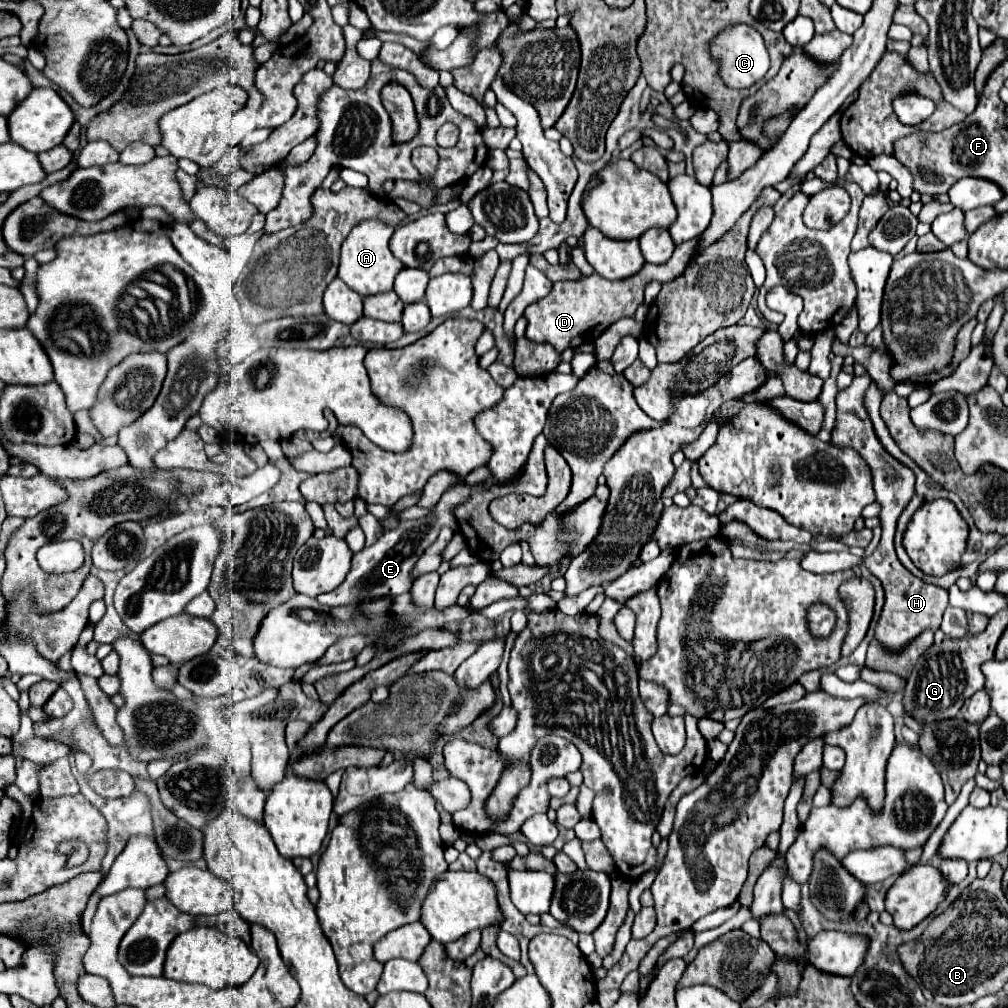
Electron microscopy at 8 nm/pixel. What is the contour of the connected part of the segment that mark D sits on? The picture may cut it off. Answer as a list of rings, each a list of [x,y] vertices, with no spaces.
[[[699,238],[691,240],[691,242],[683,242],[675,248],[673,256],[665,262],[665,264],[645,264],[639,274],[631,276],[631,278],[625,278],[625,280],[607,280],[607,278],[601,278],[599,274],[591,274],[587,278],[581,278],[577,282],[571,282],[571,280],[561,280],[561,282],[555,282],[553,288],[551,288],[551,294],[547,294],[545,298],[541,298],[539,302],[527,306],[525,310],[525,318],[529,320],[527,324],[527,332],[525,336],[533,342],[549,342],[557,352],[563,352],[565,348],[577,348],[577,346],[583,346],[583,344],[593,344],[599,334],[603,330],[607,330],[611,324],[615,324],[617,320],[621,318],[633,318],[633,314],[637,312],[637,308],[643,304],[643,290],[649,282],[657,280],[657,282],[669,282],[673,278],[677,278],[679,274],[683,274],[685,266],[687,266],[687,260],[691,256],[691,250],[695,248],[695,242]]]

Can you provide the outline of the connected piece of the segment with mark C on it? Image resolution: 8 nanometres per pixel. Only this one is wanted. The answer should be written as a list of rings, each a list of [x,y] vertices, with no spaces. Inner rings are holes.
[[[733,24],[733,26],[727,26],[725,30],[721,30],[709,42],[709,52],[711,52],[711,58],[719,66],[719,78],[725,82],[725,86],[729,86],[733,90],[751,88],[759,80],[763,80],[763,76],[769,70],[769,54],[767,54],[763,36],[747,24]]]

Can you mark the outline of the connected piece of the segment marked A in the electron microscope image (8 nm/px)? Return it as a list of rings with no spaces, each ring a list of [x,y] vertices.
[[[363,220],[357,224],[349,236],[343,240],[341,246],[341,264],[339,264],[339,278],[363,298],[389,292],[393,290],[395,276],[403,270],[403,262],[399,262],[389,248],[389,240],[393,236],[393,228],[379,222],[379,220]]]

